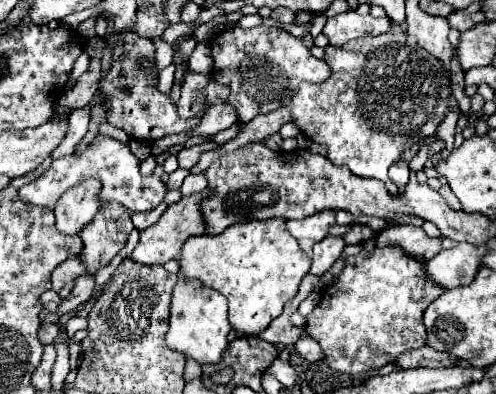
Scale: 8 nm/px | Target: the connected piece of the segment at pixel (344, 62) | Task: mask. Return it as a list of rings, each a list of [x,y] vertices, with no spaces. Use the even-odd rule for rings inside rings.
[[[406,22],[390,26],[388,32],[380,36],[366,36],[346,42],[340,48],[326,46],[324,48],[324,60],[332,70],[332,76],[322,84],[308,84],[302,82],[298,94],[282,108],[252,118],[248,124],[240,124],[240,132],[236,138],[226,142],[224,146],[218,146],[218,150],[202,152],[198,162],[191,168],[191,174],[198,174],[205,171],[215,160],[227,152],[238,150],[240,146],[246,146],[250,142],[260,142],[276,132],[280,132],[282,124],[292,122],[314,142],[328,146],[328,160],[336,166],[350,168],[352,174],[362,178],[376,178],[384,182],[390,190],[390,194],[398,194],[396,184],[388,178],[388,168],[400,158],[400,154],[416,144],[420,140],[422,126],[436,116],[438,112],[448,112],[448,102],[452,96],[450,90],[450,76],[444,66],[440,66],[438,58],[432,58],[424,48],[416,46],[416,40],[406,36]]]

